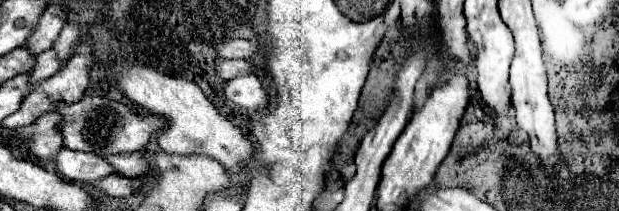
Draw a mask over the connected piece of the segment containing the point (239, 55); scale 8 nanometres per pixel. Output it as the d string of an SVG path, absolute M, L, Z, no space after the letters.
M233 39L229 43L223 43L217 51L219 51L219 57L223 59L251 59L257 49L259 49L257 41Z

